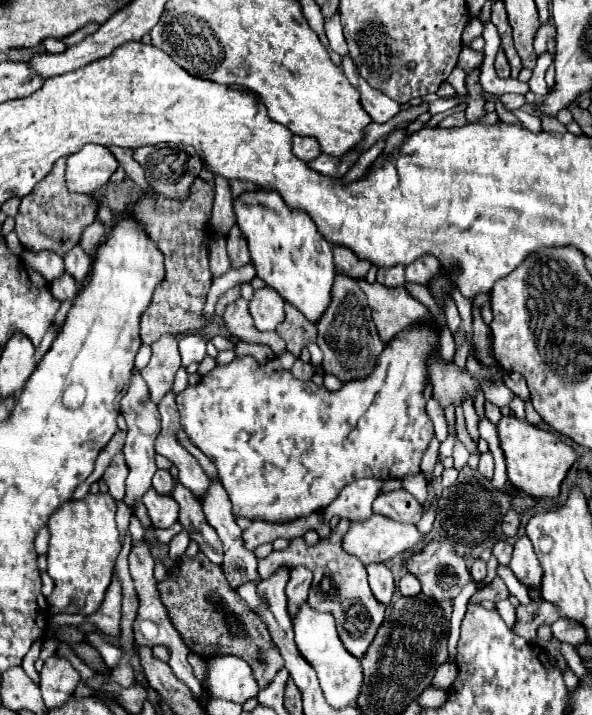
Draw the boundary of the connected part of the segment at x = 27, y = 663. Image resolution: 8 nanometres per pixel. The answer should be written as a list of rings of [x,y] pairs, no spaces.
[[[38,639],[30,648],[28,653],[22,660],[22,668],[26,672],[27,676],[33,680],[34,683],[39,685],[40,675],[35,669],[35,662],[39,659],[40,648],[42,639]]]

